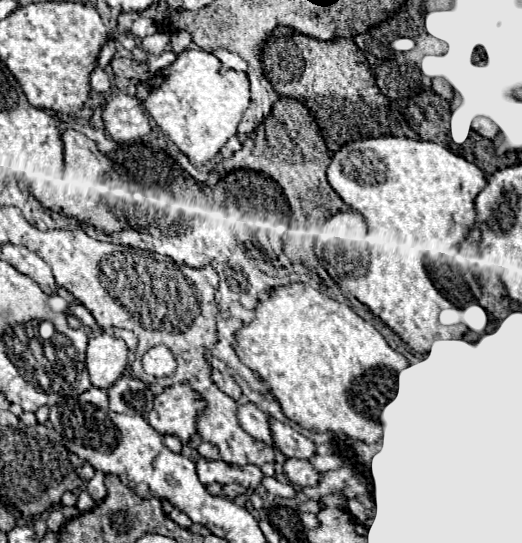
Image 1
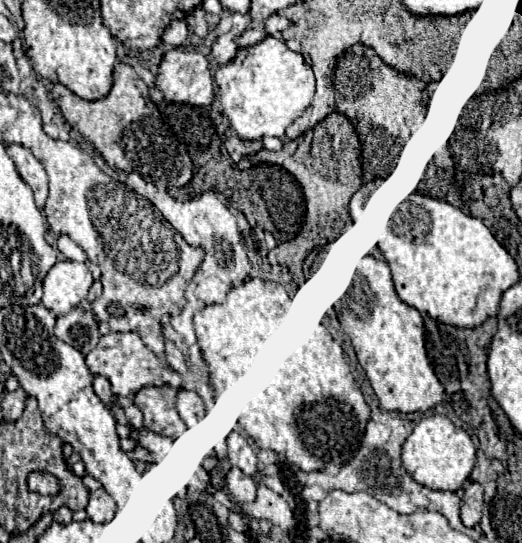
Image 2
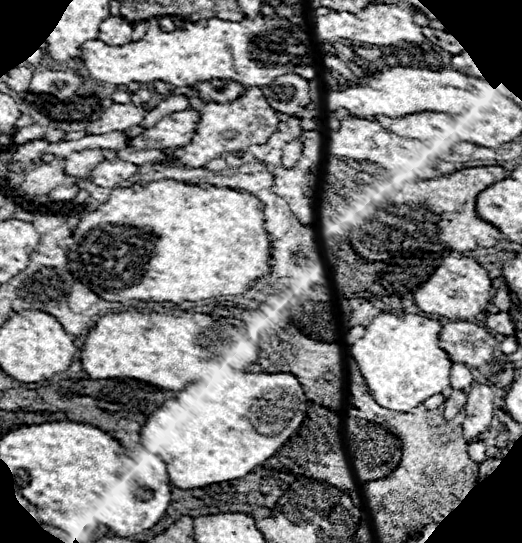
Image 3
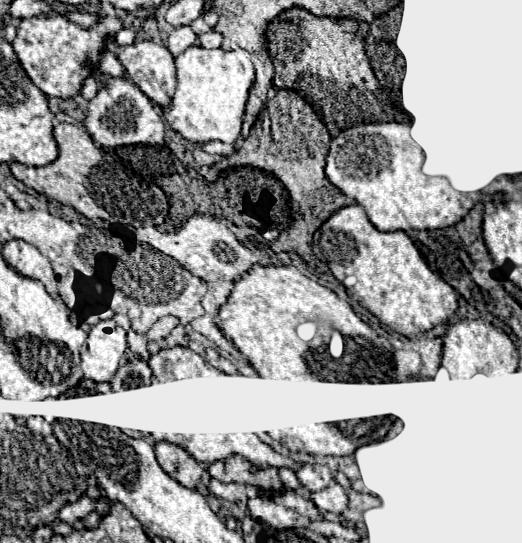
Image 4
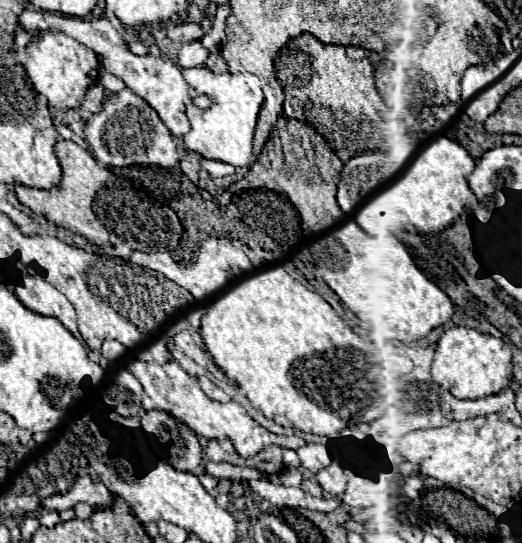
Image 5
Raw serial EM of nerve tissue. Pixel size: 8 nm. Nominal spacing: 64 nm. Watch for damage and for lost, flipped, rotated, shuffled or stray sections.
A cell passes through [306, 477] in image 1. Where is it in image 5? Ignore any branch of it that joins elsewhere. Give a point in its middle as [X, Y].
[332, 479]

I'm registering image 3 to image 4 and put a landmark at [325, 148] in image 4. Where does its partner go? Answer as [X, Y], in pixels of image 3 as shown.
[311, 391]

